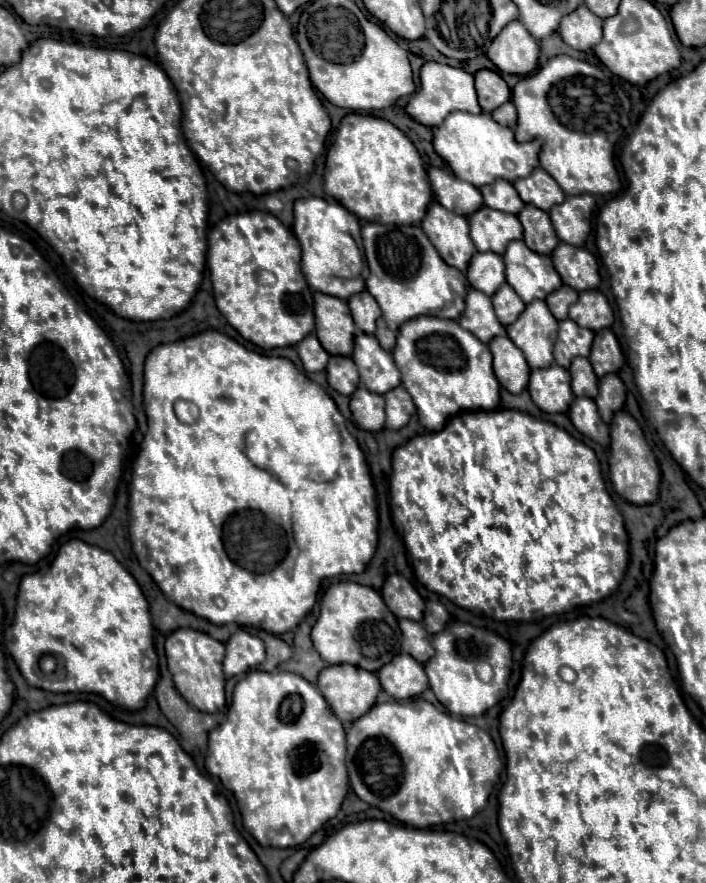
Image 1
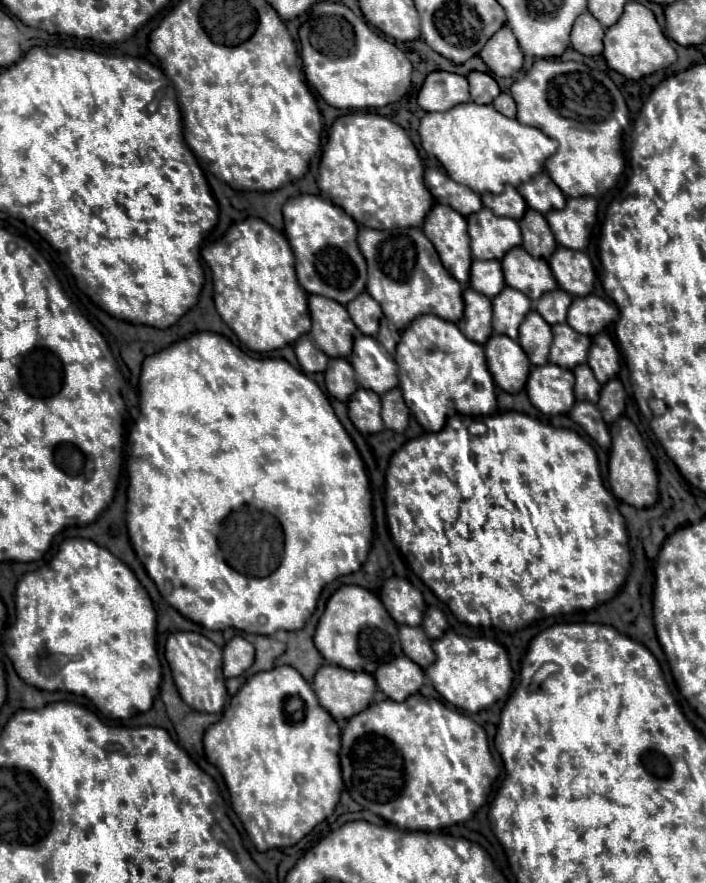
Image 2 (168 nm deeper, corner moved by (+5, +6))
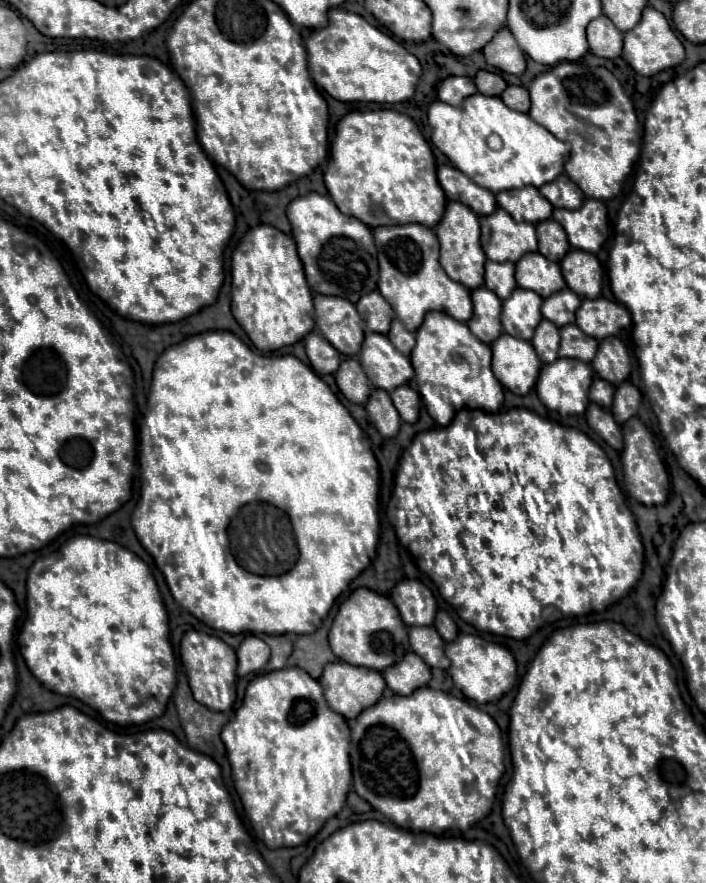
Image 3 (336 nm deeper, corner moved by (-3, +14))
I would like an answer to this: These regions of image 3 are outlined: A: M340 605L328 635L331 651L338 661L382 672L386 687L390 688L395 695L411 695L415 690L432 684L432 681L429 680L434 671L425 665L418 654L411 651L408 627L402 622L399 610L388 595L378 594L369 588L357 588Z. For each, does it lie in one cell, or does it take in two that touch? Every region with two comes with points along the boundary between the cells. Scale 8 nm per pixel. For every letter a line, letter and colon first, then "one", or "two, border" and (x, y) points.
A: two, border (410, 650), (398, 661), (381, 671)

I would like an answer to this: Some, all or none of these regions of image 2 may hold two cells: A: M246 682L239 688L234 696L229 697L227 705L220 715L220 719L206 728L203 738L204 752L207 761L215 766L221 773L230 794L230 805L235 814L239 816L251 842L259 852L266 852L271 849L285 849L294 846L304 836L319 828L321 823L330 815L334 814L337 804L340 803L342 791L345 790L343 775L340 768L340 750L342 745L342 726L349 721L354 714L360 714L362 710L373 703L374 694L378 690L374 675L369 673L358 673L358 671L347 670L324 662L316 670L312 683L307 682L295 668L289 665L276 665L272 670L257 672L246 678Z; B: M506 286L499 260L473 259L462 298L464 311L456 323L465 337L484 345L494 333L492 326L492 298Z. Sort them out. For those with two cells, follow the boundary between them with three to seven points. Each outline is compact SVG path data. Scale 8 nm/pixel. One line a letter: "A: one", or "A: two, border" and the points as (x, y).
A: two, border (311, 684), (318, 703), (341, 724)
B: two, border (467, 284), (479, 292), (491, 299)

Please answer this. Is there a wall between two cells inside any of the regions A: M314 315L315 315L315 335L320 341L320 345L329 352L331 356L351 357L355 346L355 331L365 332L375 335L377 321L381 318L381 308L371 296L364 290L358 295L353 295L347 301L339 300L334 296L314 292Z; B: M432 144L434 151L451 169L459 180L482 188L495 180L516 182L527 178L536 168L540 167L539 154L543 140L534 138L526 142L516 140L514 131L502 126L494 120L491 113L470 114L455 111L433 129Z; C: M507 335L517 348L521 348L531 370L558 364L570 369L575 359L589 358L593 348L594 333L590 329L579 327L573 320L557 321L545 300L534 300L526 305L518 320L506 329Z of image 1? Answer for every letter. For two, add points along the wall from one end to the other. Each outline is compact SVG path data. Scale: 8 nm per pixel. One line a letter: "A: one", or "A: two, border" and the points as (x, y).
A: two, border (347, 301), (346, 303), (356, 329)
B: one
C: two, border (559, 321), (552, 349), (555, 363)

